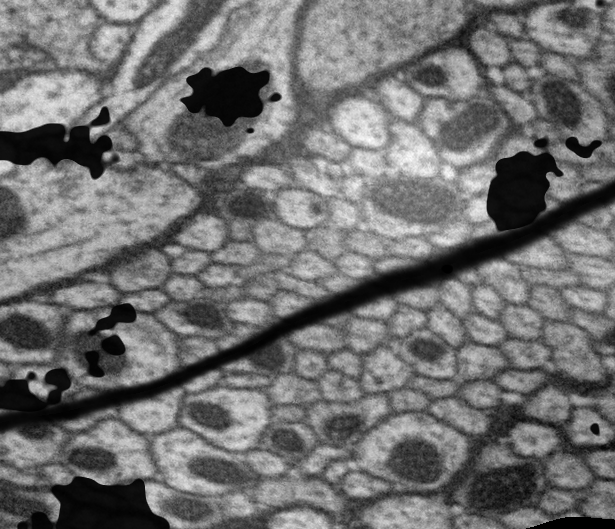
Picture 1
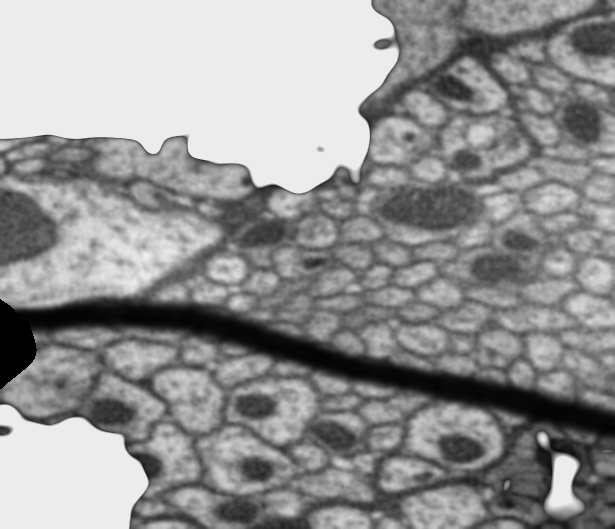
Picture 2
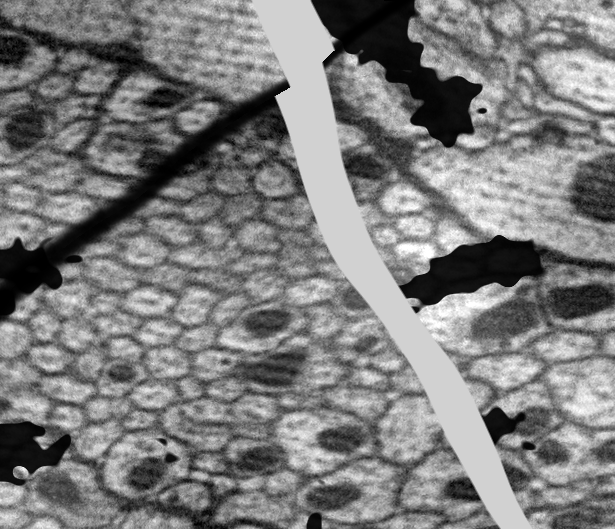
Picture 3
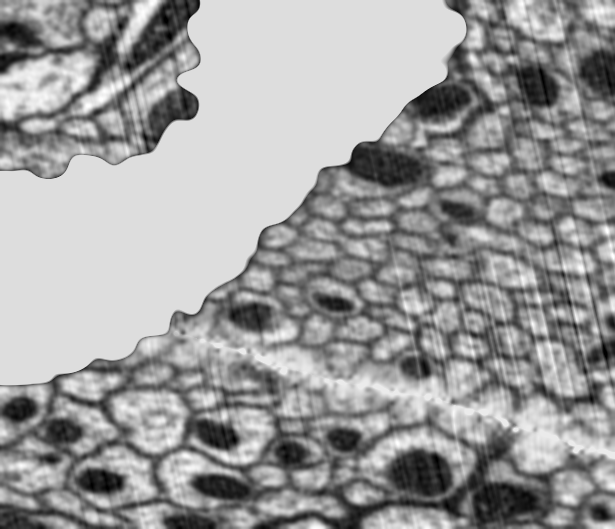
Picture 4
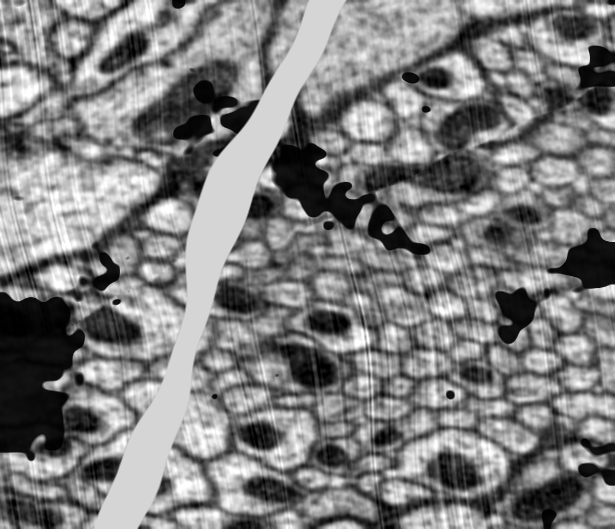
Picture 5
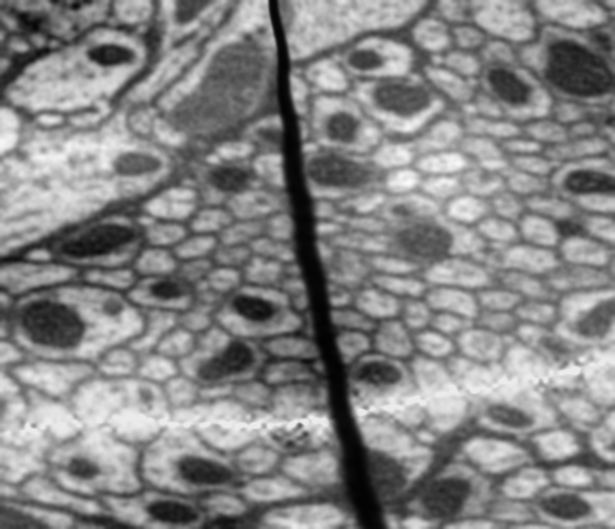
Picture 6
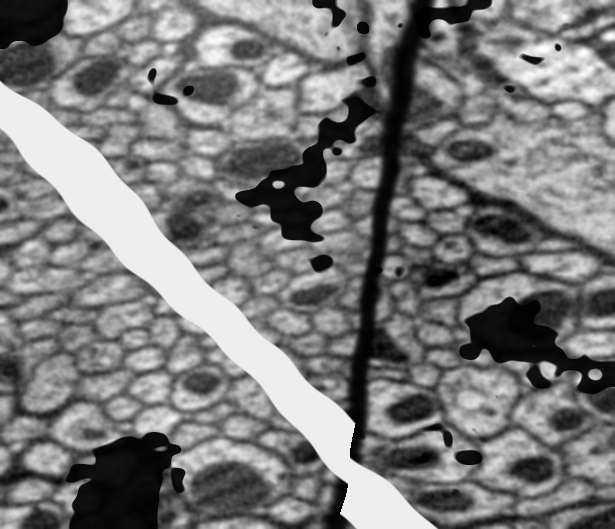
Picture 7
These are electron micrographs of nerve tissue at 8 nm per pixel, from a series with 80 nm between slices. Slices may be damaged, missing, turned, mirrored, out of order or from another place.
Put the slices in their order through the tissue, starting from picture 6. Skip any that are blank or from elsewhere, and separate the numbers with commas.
6, 7, 4, 1, 5, 3, 2

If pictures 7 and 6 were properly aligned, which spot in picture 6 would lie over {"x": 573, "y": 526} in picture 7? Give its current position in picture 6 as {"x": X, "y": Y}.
{"x": 55, "y": 527}

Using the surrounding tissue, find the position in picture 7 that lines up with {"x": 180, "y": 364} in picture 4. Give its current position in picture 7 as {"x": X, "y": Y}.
{"x": 435, "y": 345}

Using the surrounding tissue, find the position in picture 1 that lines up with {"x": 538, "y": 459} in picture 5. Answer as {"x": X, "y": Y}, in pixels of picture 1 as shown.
{"x": 502, "y": 443}

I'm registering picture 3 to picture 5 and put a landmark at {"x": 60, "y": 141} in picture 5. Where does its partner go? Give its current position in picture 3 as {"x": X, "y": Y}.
{"x": 511, "y": 123}

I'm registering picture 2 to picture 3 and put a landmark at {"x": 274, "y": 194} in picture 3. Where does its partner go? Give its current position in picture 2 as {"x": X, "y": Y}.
{"x": 307, "y": 242}

